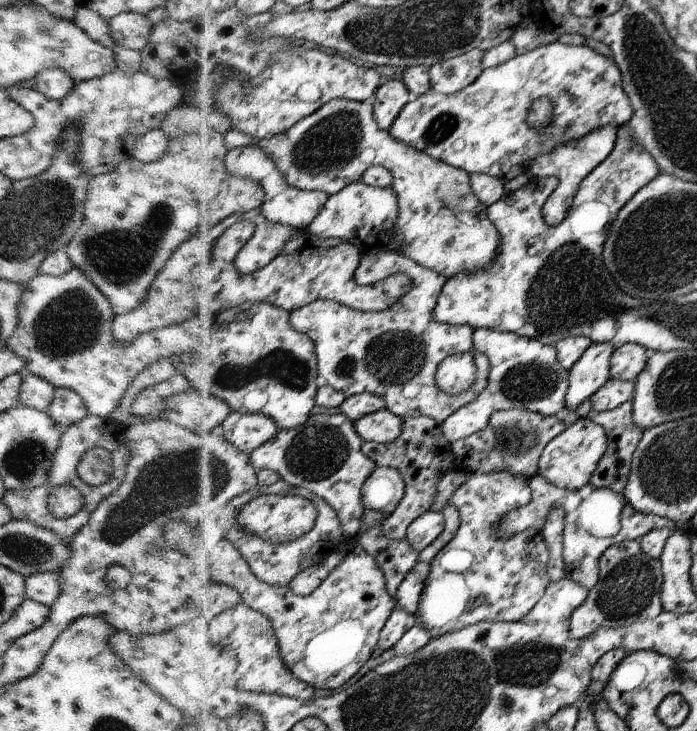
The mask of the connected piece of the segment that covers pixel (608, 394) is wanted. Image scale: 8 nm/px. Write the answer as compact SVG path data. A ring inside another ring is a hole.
M610 378L590 399L595 411L609 411L633 400L635 381Z

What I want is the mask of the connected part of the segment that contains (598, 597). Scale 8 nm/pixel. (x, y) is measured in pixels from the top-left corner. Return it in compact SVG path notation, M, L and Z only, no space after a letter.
M640 541L620 542L606 550L599 559L600 580L594 588L590 588L586 601L572 613L571 616L571 635L572 638L586 638L594 634L600 628L618 628L632 625L636 621L654 620L663 612L660 590L663 584L662 562L660 559L650 558L642 548Z

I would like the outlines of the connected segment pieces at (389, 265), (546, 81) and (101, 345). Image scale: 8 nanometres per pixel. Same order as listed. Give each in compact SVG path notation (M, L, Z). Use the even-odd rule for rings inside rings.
M384 252L375 255L364 255L361 265L356 272L356 282L361 285L375 287L385 285L394 274L408 274L414 280L414 288L390 310L384 312L368 312L355 307L348 306L340 300L322 299L314 304L304 306L303 309L295 310L292 314L292 324L300 332L304 332L316 342L317 355L319 358L319 371L321 381L334 386L338 390L346 392L351 397L357 394L371 392L387 399L388 409L395 412L404 419L432 417L438 422L445 423L451 414L460 410L463 406L474 402L488 388L490 380L491 363L483 352L475 349L475 328L471 326L460 326L438 322L436 320L436 309L439 306L439 298L442 296L444 287L447 285L448 277L440 274L437 270L426 268L418 264L416 260L405 256L403 253ZM472 352L474 362L478 370L474 384L468 388L466 394L450 396L446 390L438 386L438 371L441 364L456 354Z
M556 40L522 56L517 54L496 68L483 69L480 76L460 92L448 95L433 90L430 94L419 96L404 108L391 132L398 140L450 166L465 170L469 175L484 173L505 184L527 172L527 168L520 164L530 164L536 156L548 154L556 146L562 146L570 140L584 138L592 130L598 130L606 124L618 129L631 120L632 114L635 114L635 110L632 110L631 98L623 86L623 75L613 57L598 54L598 51L586 45L567 45ZM534 98L548 98L552 102L552 120L542 132L530 128L526 120Z
M72 266L64 276L38 273L26 283L26 290L20 297L18 326L8 339L7 349L16 356L28 360L26 368L23 369L23 377L40 376L56 388L66 387L75 390L84 400L89 415L107 418L119 408L128 387L146 366L150 366L160 358L170 358L174 354L192 354L196 350L202 350L202 346L208 346L210 350L215 340L215 319L210 314L203 316L197 313L192 320L184 324L144 333L130 346L122 346L114 340L112 320L114 320L112 303L78 266Z

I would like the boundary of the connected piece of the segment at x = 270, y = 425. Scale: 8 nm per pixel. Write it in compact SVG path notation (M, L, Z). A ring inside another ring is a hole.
M232 413L223 426L227 437L240 450L253 453L270 440L276 438L282 429L274 418L262 413Z

